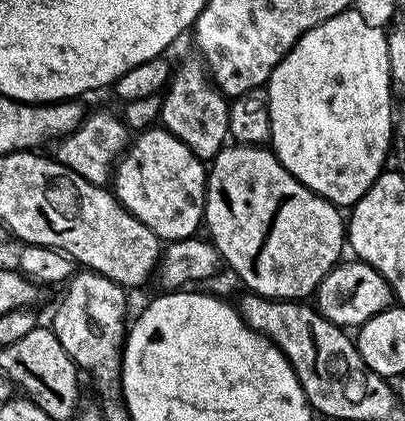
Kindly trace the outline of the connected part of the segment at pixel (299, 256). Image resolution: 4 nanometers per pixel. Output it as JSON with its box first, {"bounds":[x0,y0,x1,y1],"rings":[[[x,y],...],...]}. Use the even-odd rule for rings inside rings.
{"bounds":[203,145,345,301],"rings":[[[225,145],[210,160],[203,223],[224,264],[231,266],[232,273],[247,286],[244,288],[248,292],[264,295],[266,299],[303,301],[314,296],[323,278],[340,262],[339,254],[345,251],[345,219],[340,208],[296,181],[275,152],[263,145]]]}

